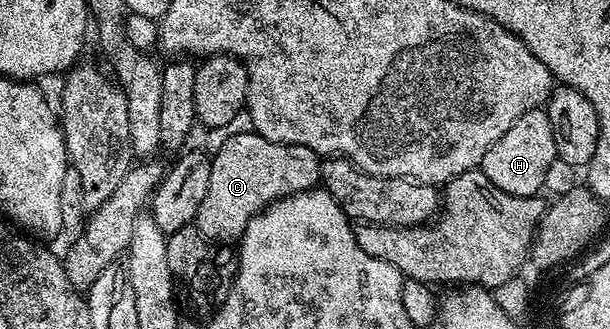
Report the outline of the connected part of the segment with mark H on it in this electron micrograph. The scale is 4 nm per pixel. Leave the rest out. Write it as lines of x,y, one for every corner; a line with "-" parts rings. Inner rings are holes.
540,108
526,110
517,124
513,124
513,128
509,128
509,132
505,132
505,136
501,136
489,152
485,152
481,169
489,180
493,180
493,184
497,184
497,188
501,188
501,192
533,198
544,189
546,176
552,173
556,162
553,124
549,124
546,109

